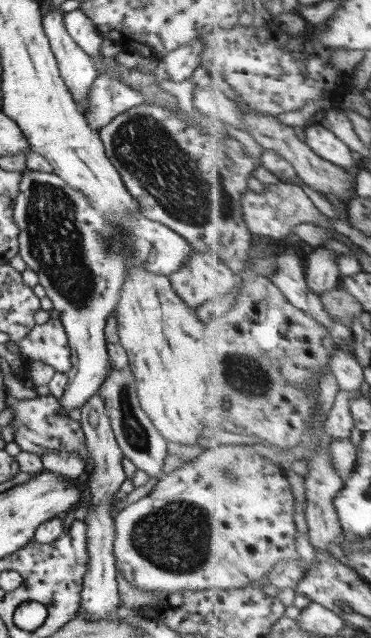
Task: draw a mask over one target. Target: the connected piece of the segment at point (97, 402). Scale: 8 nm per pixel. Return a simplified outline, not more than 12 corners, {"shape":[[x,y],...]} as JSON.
{"shape":[[104,399],[82,405],[92,476],[86,621],[120,606],[113,552],[115,495],[126,481]]}

